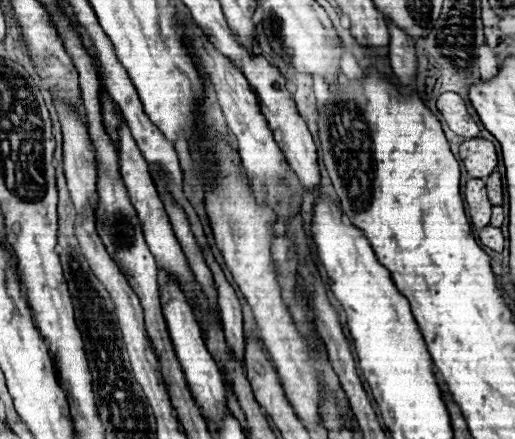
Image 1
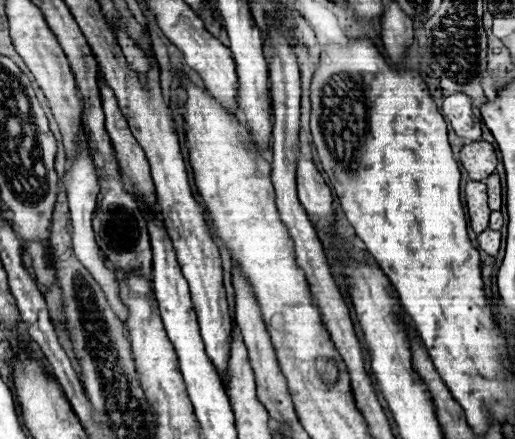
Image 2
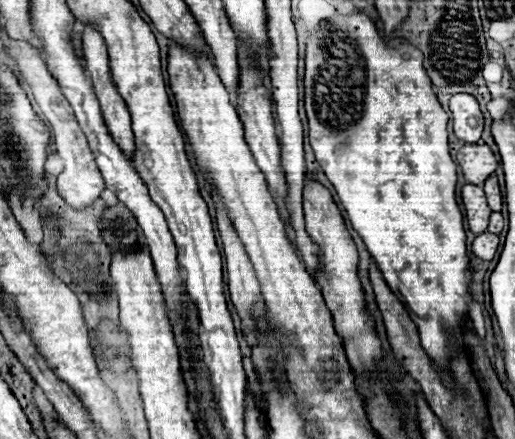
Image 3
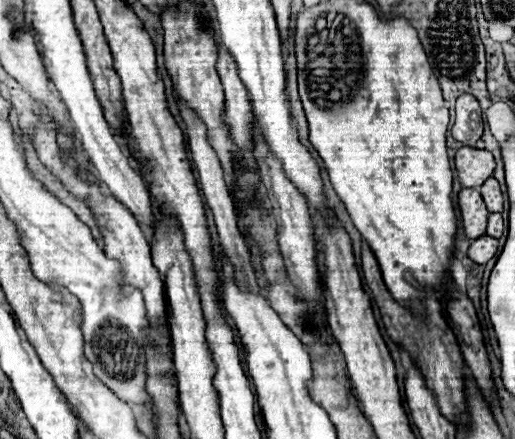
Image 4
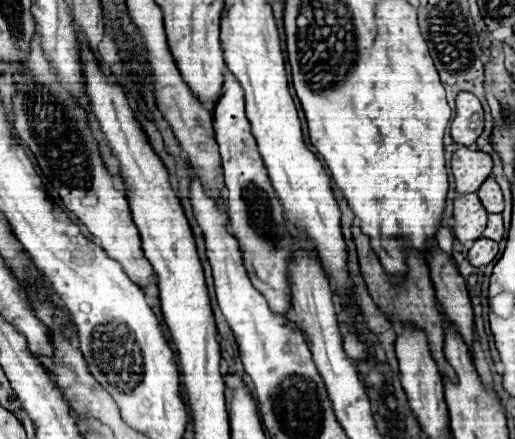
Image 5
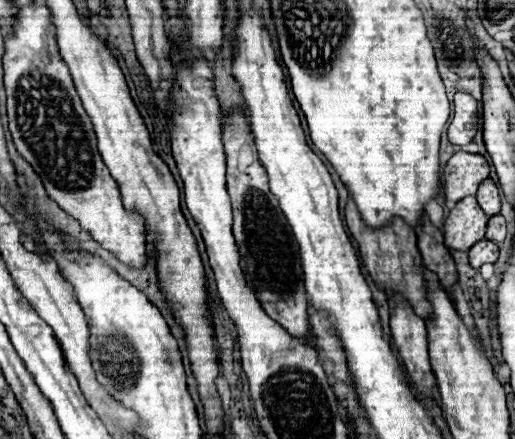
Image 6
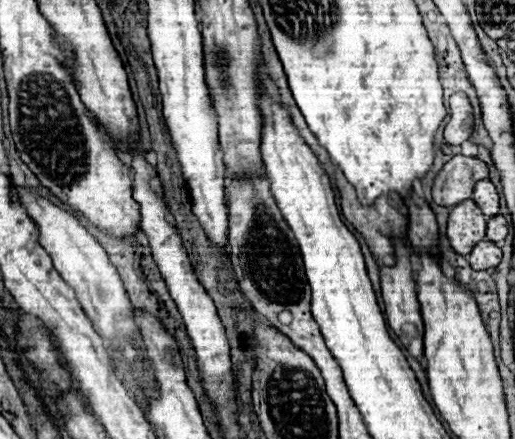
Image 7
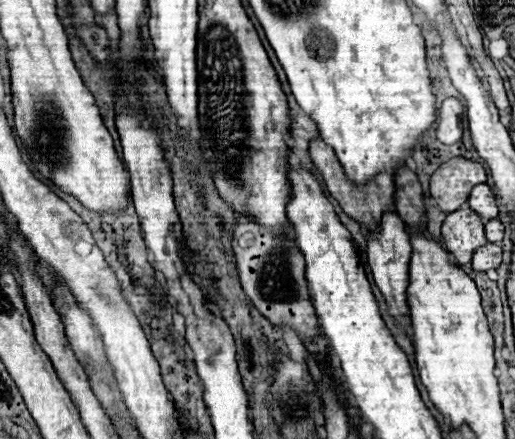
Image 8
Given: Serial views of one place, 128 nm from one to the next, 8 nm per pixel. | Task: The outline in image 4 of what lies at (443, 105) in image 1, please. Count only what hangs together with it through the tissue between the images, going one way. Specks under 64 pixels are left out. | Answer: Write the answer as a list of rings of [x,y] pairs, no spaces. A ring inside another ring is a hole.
[[[462,94],[456,100],[456,120],[452,126],[454,140],[464,146],[474,146],[482,136],[482,112],[478,100],[472,94]]]

